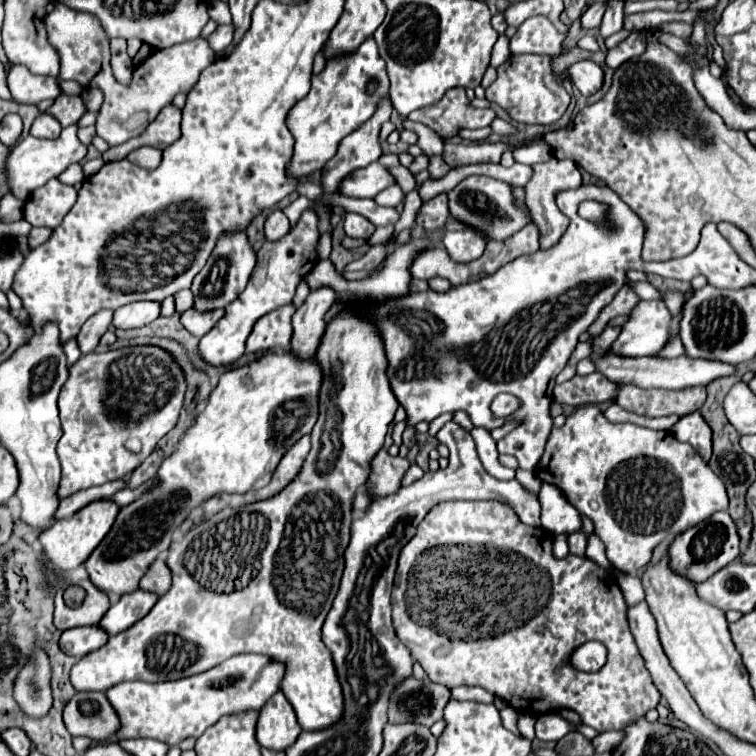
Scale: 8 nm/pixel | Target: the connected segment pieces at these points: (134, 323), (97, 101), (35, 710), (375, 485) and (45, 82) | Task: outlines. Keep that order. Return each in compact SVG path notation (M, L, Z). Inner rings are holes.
M134 302L134 304L124 306L122 310L114 312L112 328L122 328L122 330L142 328L142 326L150 324L152 320L156 320L158 314L160 314L160 304L154 304L154 302Z
M89 88L88 91L84 89L81 98L86 106L86 110L91 112L96 112L102 106L102 102L104 102L104 94L98 88Z
M42 650L36 652L36 670L24 668L14 684L14 700L18 706L34 718L44 716L52 706L50 692L50 664Z
M384 448L370 462L370 476L366 488L374 498L394 494L400 488L400 482L410 468L410 462L400 456L390 456Z
M12 66L8 72L8 88L14 100L22 104L38 104L42 100L56 100L62 90L52 76L34 76L26 66Z

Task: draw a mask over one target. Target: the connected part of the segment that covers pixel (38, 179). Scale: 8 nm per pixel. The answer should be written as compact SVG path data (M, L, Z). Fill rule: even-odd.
M72 124L62 130L62 134L56 140L44 140L44 138L34 138L26 136L14 150L8 154L6 160L6 174L10 182L10 192L22 200L28 198L28 194L40 186L44 186L48 180L60 176L70 164L82 162L86 156L86 146L78 140L76 136L78 124Z

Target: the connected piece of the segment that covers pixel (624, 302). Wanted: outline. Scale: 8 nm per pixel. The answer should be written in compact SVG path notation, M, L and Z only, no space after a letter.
M626 282L626 284L622 286L622 290L614 296L614 300L612 300L608 306L604 306L602 312L598 314L598 318L590 324L588 334L590 334L590 336L602 334L602 330L608 326L608 322L610 322L612 318L616 318L618 314L630 314L638 302L640 302L640 296L632 290L630 282Z

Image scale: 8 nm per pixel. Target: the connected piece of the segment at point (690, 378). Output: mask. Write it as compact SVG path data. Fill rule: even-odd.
M602 354L600 358L594 358L594 364L596 364L596 370L602 372L610 382L620 382L620 384L634 382L636 386L642 386L642 388L664 388L664 390L680 390L686 386L706 386L714 378L734 372L734 366L726 366L724 362L710 362L700 358L694 360L688 356L666 360L666 358L652 358L652 356L618 358L614 354Z

